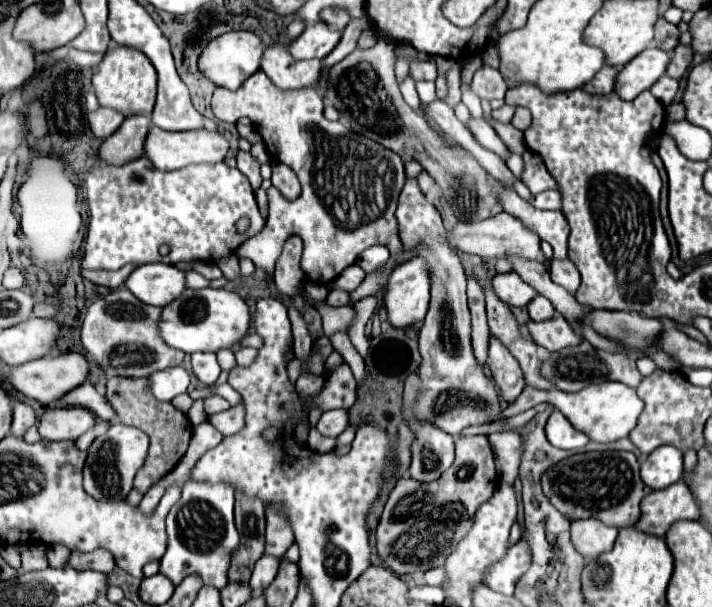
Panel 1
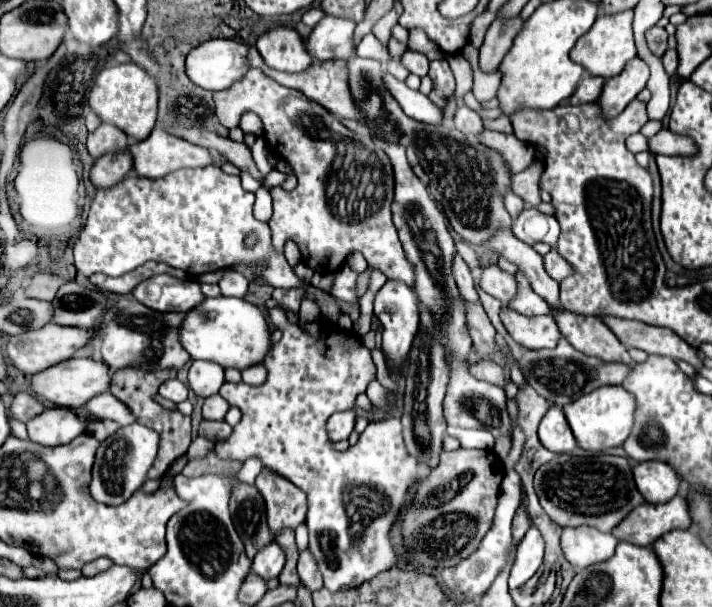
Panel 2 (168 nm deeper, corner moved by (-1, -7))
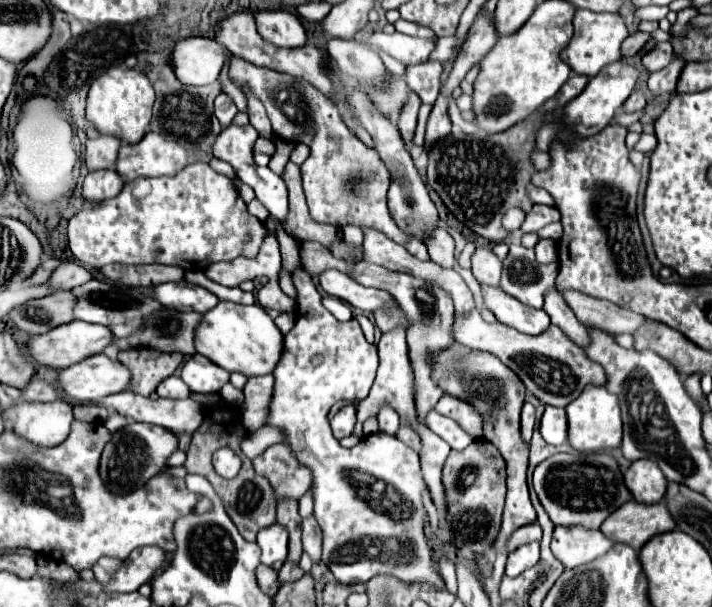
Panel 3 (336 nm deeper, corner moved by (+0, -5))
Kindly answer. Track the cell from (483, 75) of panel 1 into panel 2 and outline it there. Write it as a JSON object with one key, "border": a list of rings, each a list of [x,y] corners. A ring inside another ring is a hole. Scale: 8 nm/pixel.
{"border":[[[520,16],[508,20],[508,22],[500,22],[494,20],[492,26],[486,32],[486,40],[480,46],[480,70],[482,72],[496,72],[504,54],[510,50],[514,36],[520,32],[522,20]]]}

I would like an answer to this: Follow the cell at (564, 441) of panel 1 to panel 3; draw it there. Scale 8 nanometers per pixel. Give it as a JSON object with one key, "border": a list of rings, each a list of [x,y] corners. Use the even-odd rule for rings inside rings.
{"border":[[[545,406],[541,418],[541,434],[549,444],[563,444],[567,440],[567,414],[563,408]]]}

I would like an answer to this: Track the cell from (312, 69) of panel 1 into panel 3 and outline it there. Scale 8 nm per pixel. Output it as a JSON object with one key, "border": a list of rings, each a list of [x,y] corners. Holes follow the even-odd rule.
{"border":[[[261,10],[255,16],[257,32],[275,46],[295,48],[305,44],[305,30],[301,20],[287,10]]]}

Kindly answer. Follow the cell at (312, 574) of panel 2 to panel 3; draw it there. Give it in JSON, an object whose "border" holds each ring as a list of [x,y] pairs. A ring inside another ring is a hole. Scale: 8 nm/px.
{"border":[[[313,516],[305,518],[303,520],[303,550],[311,556],[313,562],[321,560],[321,540],[323,540],[323,534],[315,518]]]}

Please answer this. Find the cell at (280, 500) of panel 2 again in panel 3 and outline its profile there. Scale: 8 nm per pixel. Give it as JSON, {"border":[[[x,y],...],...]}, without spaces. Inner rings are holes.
{"border":[[[287,444],[269,446],[253,460],[257,474],[271,480],[277,498],[301,498],[311,486],[311,470],[299,466]]]}

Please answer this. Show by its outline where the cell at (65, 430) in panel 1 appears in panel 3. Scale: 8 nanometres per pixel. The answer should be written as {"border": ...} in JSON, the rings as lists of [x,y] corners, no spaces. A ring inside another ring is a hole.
{"border":[[[67,400],[17,402],[3,410],[3,418],[13,424],[13,432],[35,446],[53,448],[61,444],[73,422],[73,408]]]}

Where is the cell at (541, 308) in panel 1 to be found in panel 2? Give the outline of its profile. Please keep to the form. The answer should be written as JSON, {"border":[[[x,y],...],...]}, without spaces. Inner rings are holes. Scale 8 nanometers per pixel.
{"border":[[[520,272],[516,274],[516,280],[518,280],[518,294],[516,294],[516,298],[514,298],[508,306],[512,306],[516,312],[520,312],[520,314],[524,314],[524,316],[550,314],[548,302],[544,302],[542,296],[538,296],[538,294],[530,288],[528,280],[526,280]]]}

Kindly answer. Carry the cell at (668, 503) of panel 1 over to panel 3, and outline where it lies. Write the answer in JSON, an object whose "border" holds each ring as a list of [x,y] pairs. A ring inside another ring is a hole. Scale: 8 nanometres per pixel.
{"border":[[[625,502],[603,522],[601,532],[607,534],[613,542],[621,542],[631,546],[635,552],[653,538],[655,534],[663,534],[675,528],[675,520],[671,518],[667,506],[659,504],[641,504],[641,502]]]}

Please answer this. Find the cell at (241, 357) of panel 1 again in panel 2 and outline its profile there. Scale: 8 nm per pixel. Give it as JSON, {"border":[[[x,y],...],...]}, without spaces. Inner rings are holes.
{"border":[[[254,364],[254,366],[248,366],[242,370],[242,380],[246,384],[252,384],[252,386],[258,386],[266,380],[266,368],[262,364]]]}

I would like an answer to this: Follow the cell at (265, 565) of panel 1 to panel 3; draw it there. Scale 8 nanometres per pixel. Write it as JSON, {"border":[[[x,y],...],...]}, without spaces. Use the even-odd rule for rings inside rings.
{"border":[[[277,522],[273,526],[267,526],[267,530],[261,530],[257,534],[257,544],[261,546],[263,554],[261,554],[261,562],[271,566],[277,560],[285,560],[287,558],[287,542],[289,542],[289,534],[287,530],[283,530],[283,526],[279,526]]]}

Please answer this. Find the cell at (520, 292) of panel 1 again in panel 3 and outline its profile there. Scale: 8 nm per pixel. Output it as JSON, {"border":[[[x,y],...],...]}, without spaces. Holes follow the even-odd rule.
{"border":[[[477,248],[471,256],[471,268],[473,268],[473,276],[481,282],[481,284],[489,284],[489,286],[499,286],[499,278],[501,278],[501,260],[489,250],[489,248]]]}

